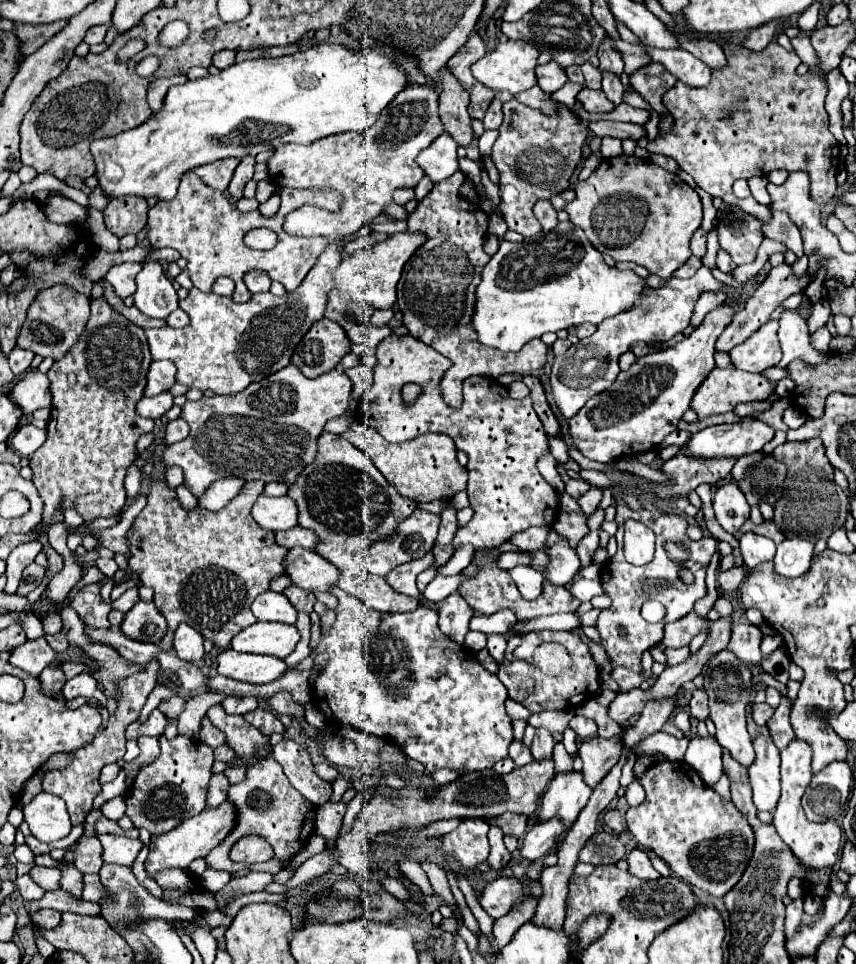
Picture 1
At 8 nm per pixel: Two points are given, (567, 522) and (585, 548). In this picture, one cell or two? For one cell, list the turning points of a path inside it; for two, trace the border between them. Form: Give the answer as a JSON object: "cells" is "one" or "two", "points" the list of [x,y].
{"cells":"two","points":[[575,548],[576,545],[587,534],[589,534],[589,530]]}

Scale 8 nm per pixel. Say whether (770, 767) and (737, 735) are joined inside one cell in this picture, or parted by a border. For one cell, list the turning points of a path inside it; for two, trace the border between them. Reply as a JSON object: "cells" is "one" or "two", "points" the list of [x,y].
{"cells":"two","points":[[748,767],[752,764],[752,761],[754,761],[755,759],[755,751],[751,741]]}

